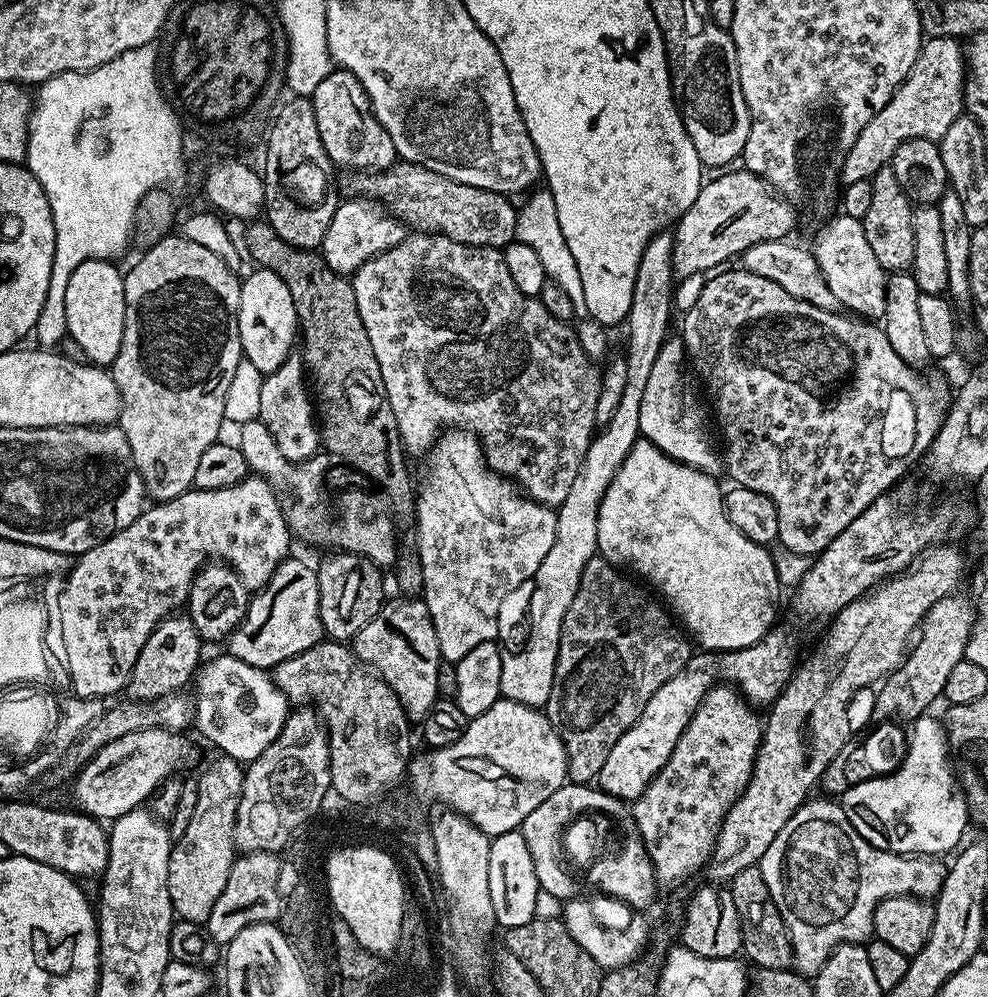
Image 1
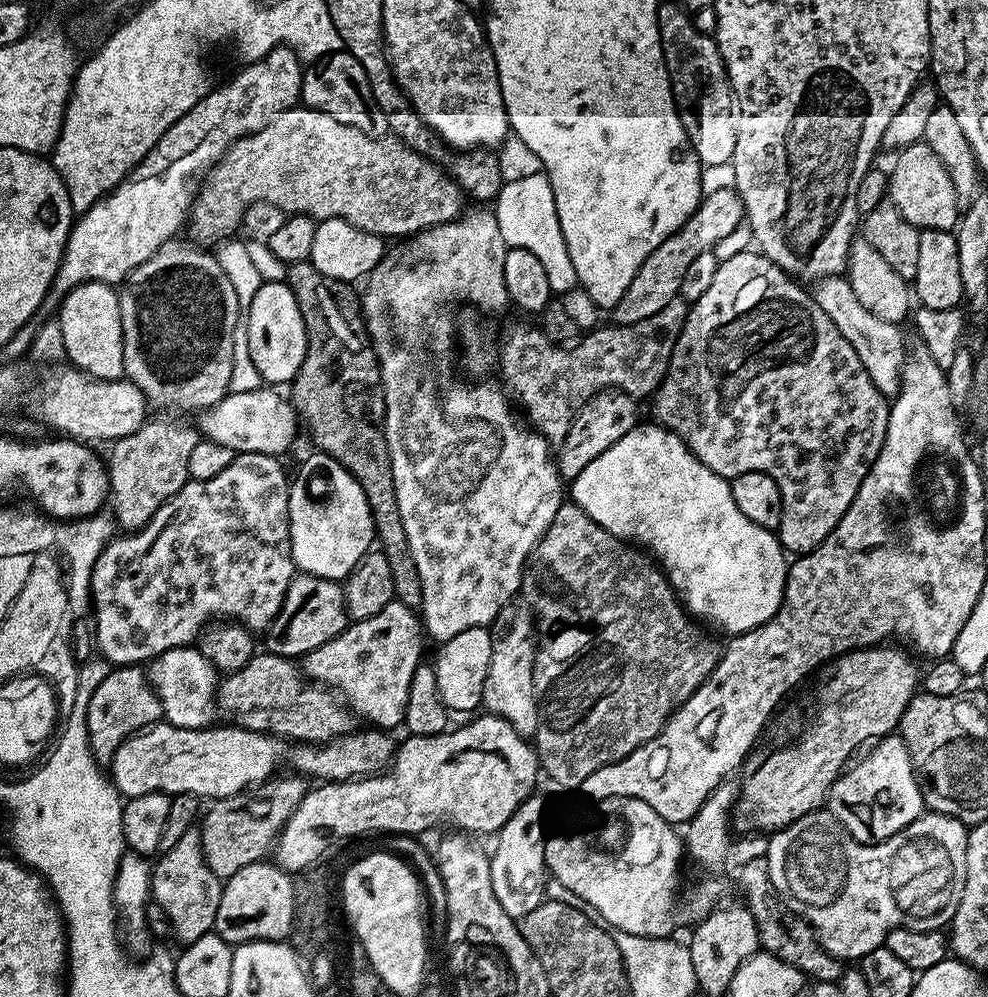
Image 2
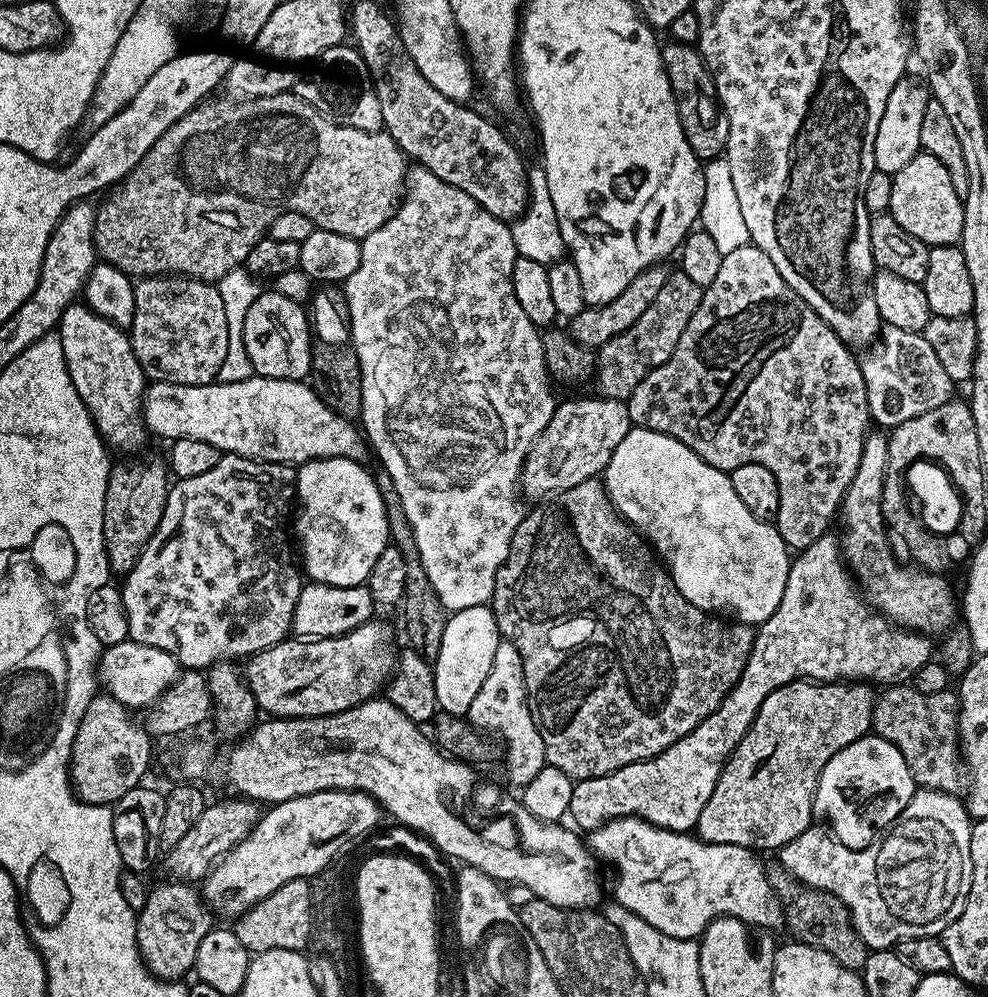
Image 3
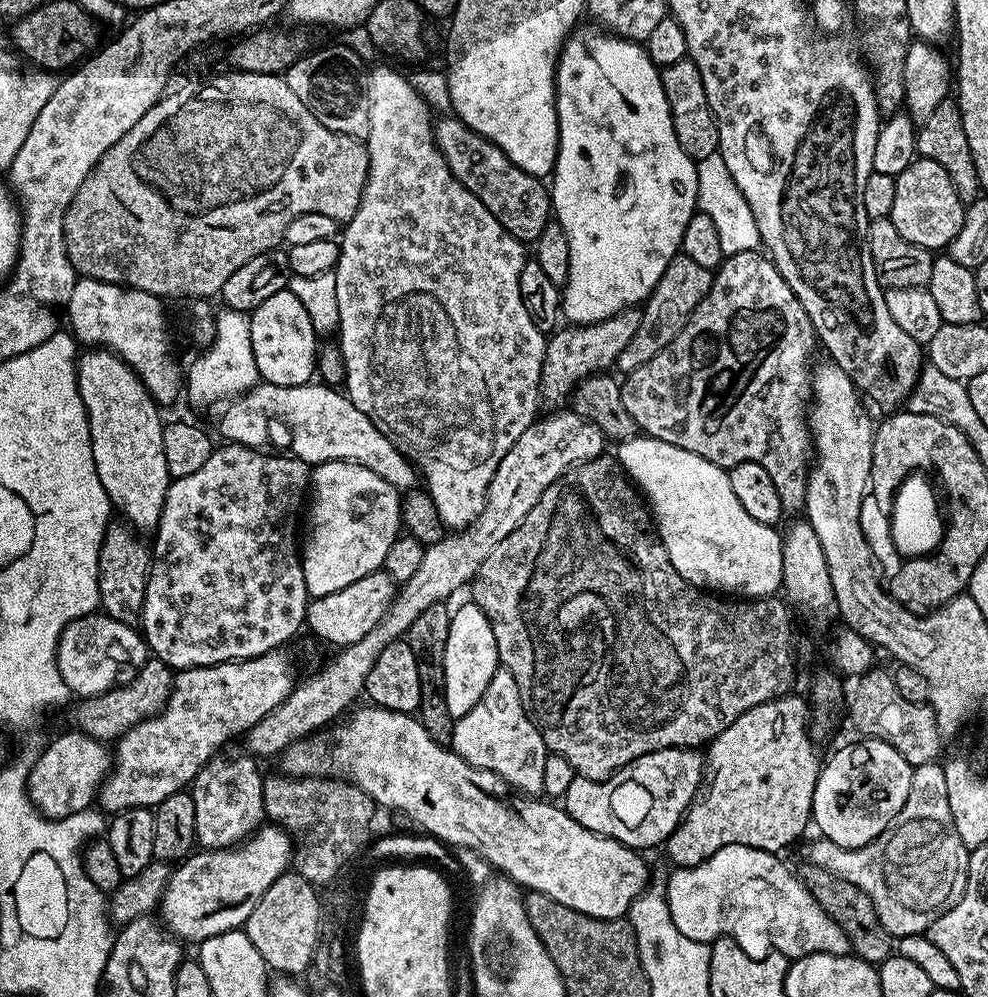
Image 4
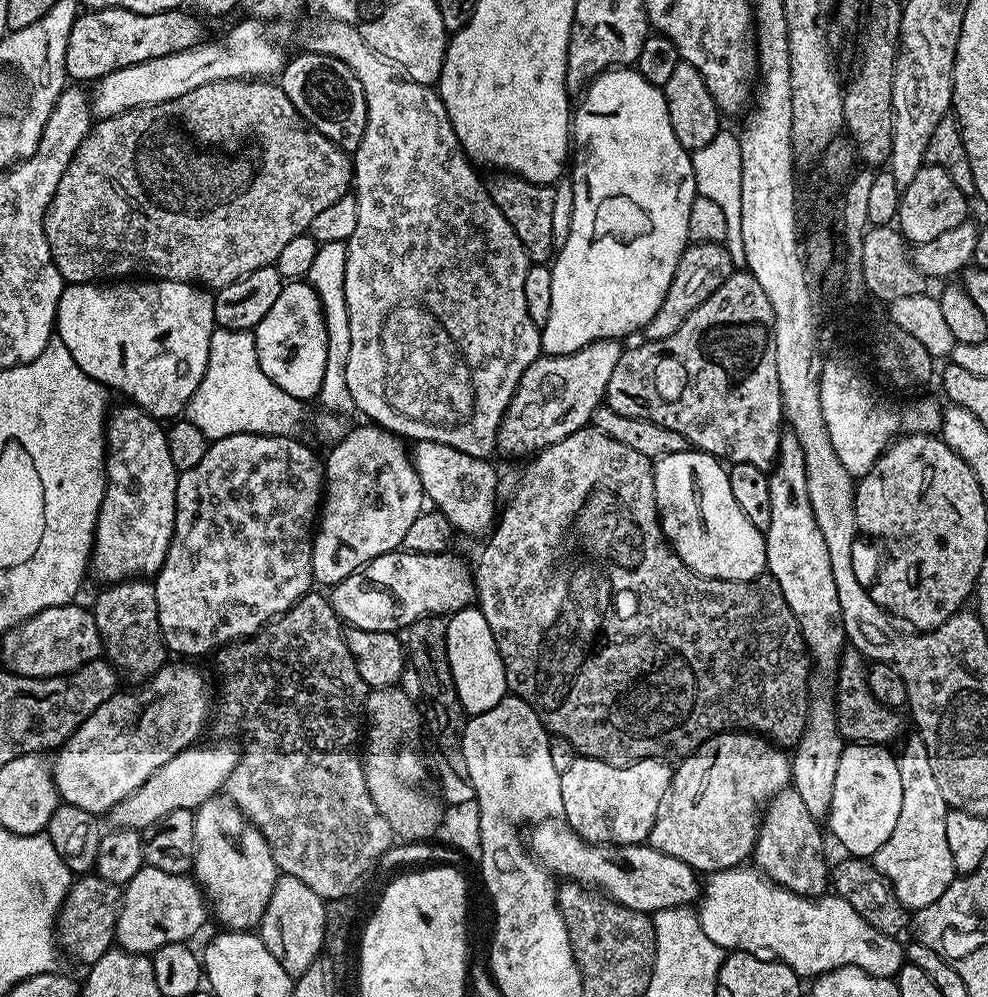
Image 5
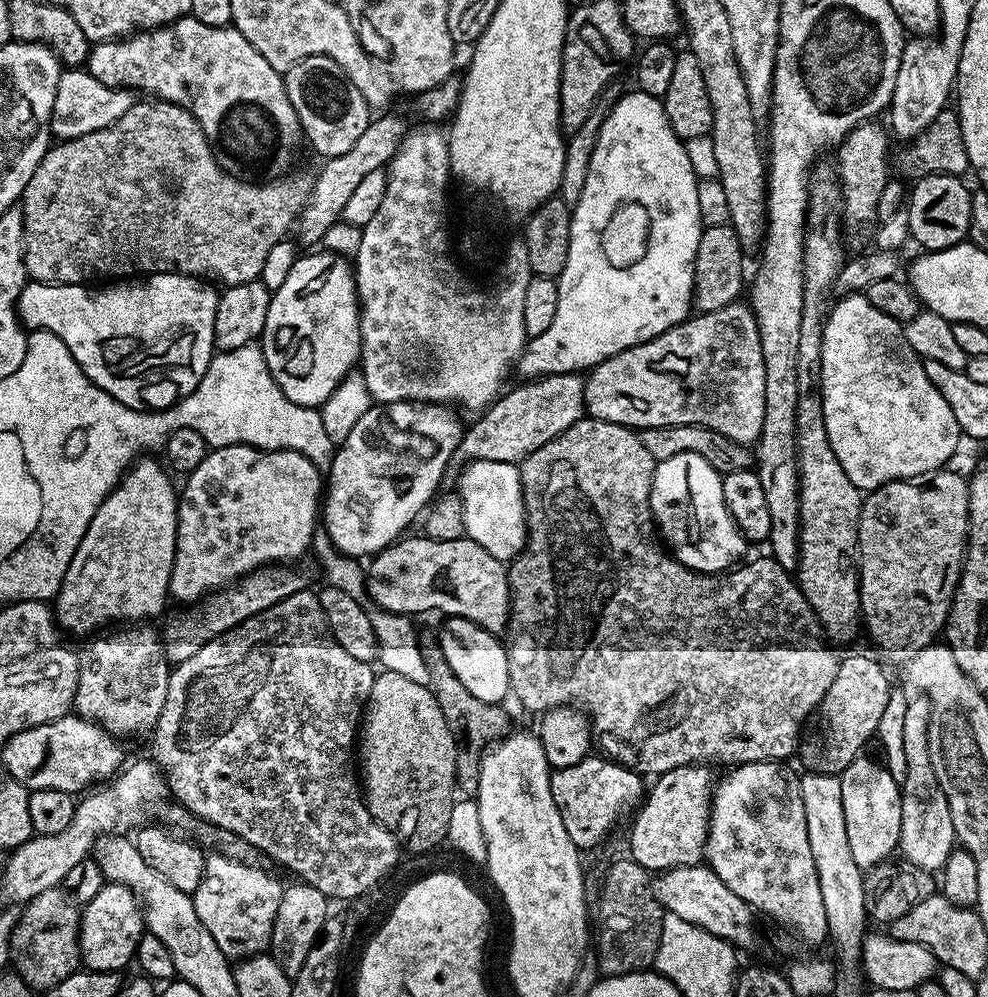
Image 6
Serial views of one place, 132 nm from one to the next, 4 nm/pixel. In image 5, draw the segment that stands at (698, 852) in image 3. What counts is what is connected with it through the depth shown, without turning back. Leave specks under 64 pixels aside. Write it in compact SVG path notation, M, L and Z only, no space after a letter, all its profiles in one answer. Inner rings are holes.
M752 866L727 868L711 873L702 884L698 897L698 915L706 938L710 938L710 942L718 947L749 952L763 960L779 960L781 964L795 970L801 978L815 978L846 966L861 968L866 970L866 974L895 977L900 967L906 963L905 945L900 945L895 935L870 926L870 922L866 922L866 918L862 918L862 914L858 914L858 910L854 910L854 906L850 906L850 902L846 902L841 896L799 896L768 879L763 872Z

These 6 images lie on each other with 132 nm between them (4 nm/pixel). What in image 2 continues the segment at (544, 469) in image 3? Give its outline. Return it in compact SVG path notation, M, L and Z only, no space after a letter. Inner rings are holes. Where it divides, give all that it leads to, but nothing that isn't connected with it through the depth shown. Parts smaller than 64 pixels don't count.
M619 390L600 392L576 413L568 425L567 436L559 445L556 456L557 471L561 479L572 481L594 460L609 449L619 438L625 436L638 422L637 401Z

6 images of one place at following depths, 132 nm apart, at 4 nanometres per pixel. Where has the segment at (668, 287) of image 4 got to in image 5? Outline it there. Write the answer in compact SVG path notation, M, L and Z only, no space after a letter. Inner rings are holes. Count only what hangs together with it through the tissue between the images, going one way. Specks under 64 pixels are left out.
M689 243L688 247L680 255L678 266L674 270L674 278L670 282L670 290L666 290L666 298L662 298L662 306L658 306L658 314L650 318L650 322L642 330L645 341L670 338L694 314L694 310L720 289L727 278L732 276L736 265L730 258L727 247L723 243Z

